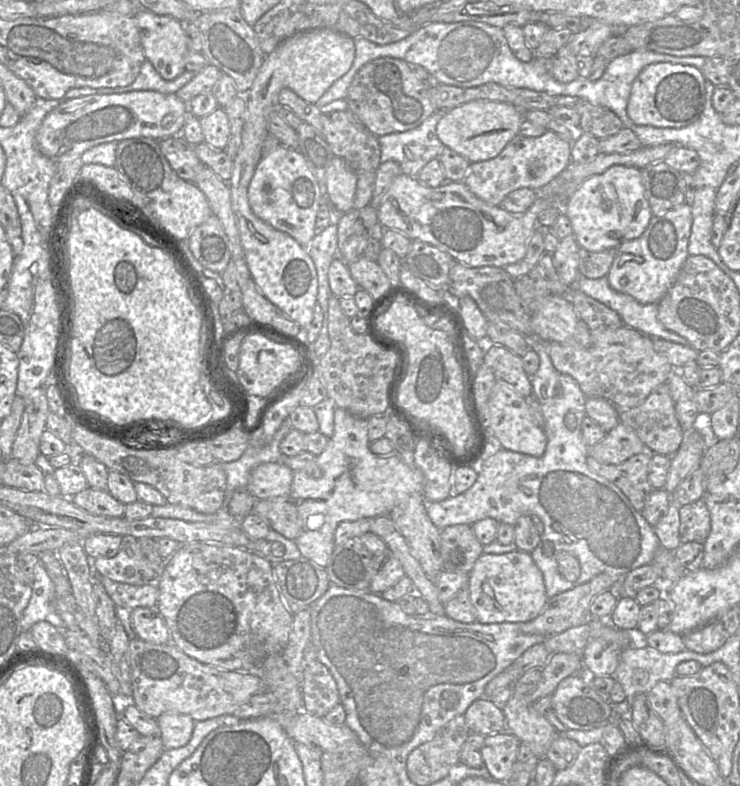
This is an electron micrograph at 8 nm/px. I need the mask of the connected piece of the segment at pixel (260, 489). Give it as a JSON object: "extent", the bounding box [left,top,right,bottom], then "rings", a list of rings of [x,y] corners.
{"extent":[248,462,294,499],"rings":[[[266,462],[251,471],[248,492],[256,499],[287,498],[294,471],[284,463]]]}

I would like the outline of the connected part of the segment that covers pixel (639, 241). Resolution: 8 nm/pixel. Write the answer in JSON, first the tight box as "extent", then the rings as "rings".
{"extent":[607,203,692,303],"rings":[[[685,203],[666,215],[653,216],[640,237],[623,242],[617,247],[617,254],[607,275],[611,287],[633,296],[641,303],[658,303],[689,257],[691,227],[692,209]]]}

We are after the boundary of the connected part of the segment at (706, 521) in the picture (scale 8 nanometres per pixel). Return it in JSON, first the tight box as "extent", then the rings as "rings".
{"extent":[679,499,711,543],"rings":[[[703,499],[679,508],[679,535],[682,543],[704,543],[711,531],[710,512]]]}

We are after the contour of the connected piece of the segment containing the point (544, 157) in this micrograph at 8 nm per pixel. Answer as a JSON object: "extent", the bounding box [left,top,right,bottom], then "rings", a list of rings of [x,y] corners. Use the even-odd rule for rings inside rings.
{"extent":[462,131,572,206],"rings":[[[546,131],[540,136],[516,136],[494,158],[470,163],[462,183],[478,198],[498,206],[512,191],[520,188],[538,190],[545,186],[571,163],[572,142]]]}

